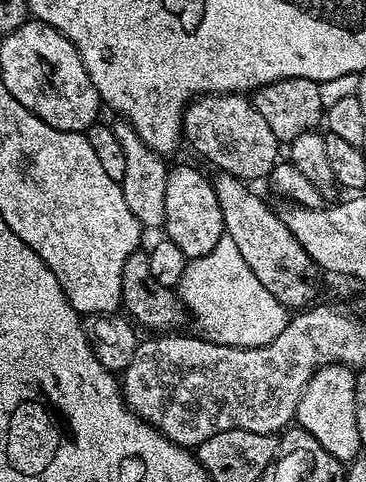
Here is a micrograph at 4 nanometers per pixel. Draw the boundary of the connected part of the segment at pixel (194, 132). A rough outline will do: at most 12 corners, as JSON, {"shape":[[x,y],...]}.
{"shape":[[243,93],[201,95],[183,134],[215,169],[266,180],[279,139]]}

